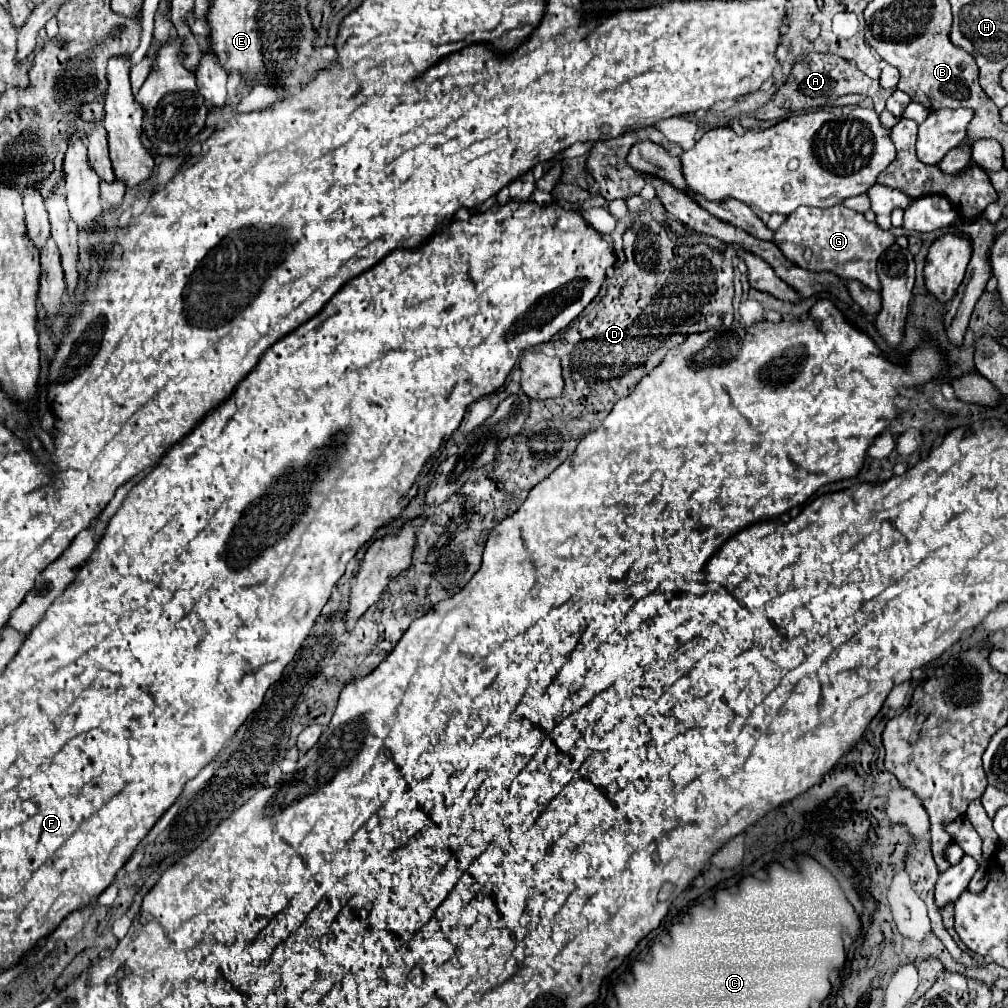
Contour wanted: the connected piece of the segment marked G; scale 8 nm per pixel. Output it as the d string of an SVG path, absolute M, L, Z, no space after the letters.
M801 206L793 214L789 214L787 220L777 228L773 242L797 266L803 266L803 268L815 270L815 272L833 272L833 274L837 274L841 278L859 280L871 290L879 290L881 286L879 286L879 280L877 280L875 266L877 266L879 256L895 242L895 236L889 230L883 230L879 224L867 222L863 214L859 214L855 210L849 210L845 206L831 206L831 208L807 208L807 206Z

